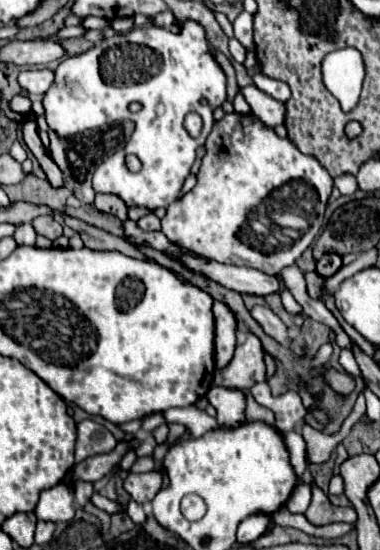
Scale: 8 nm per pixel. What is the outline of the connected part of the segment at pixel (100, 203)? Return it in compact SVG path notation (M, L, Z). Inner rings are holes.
M97 195L95 197L95 207L103 213L111 213L117 219L125 221L127 219L127 207L123 205L123 201L119 201L119 197L111 197L111 195Z

